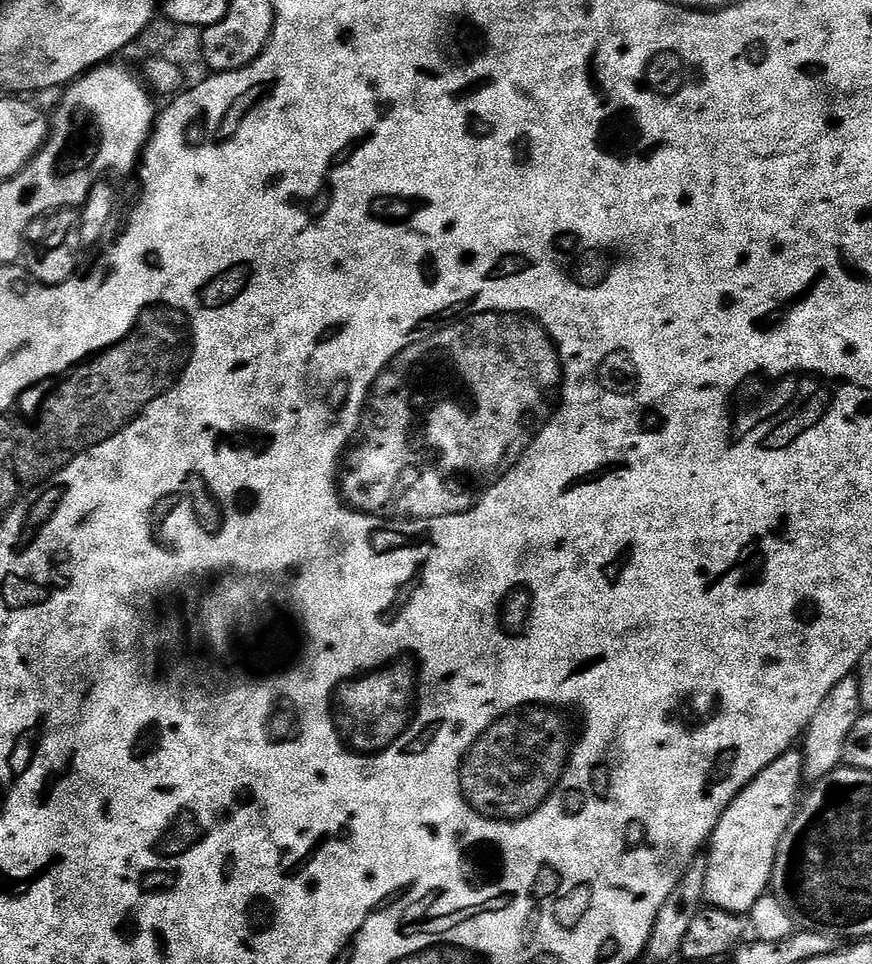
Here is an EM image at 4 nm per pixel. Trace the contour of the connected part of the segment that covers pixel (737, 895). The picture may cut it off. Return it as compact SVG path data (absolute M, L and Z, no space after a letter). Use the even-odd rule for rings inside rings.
M789 750L774 758L774 762L770 762L754 782L746 785L730 806L726 806L706 848L708 869L704 899L711 907L748 914L754 902L766 895L772 883L778 842L796 817L802 800L800 787L805 784L803 751Z

